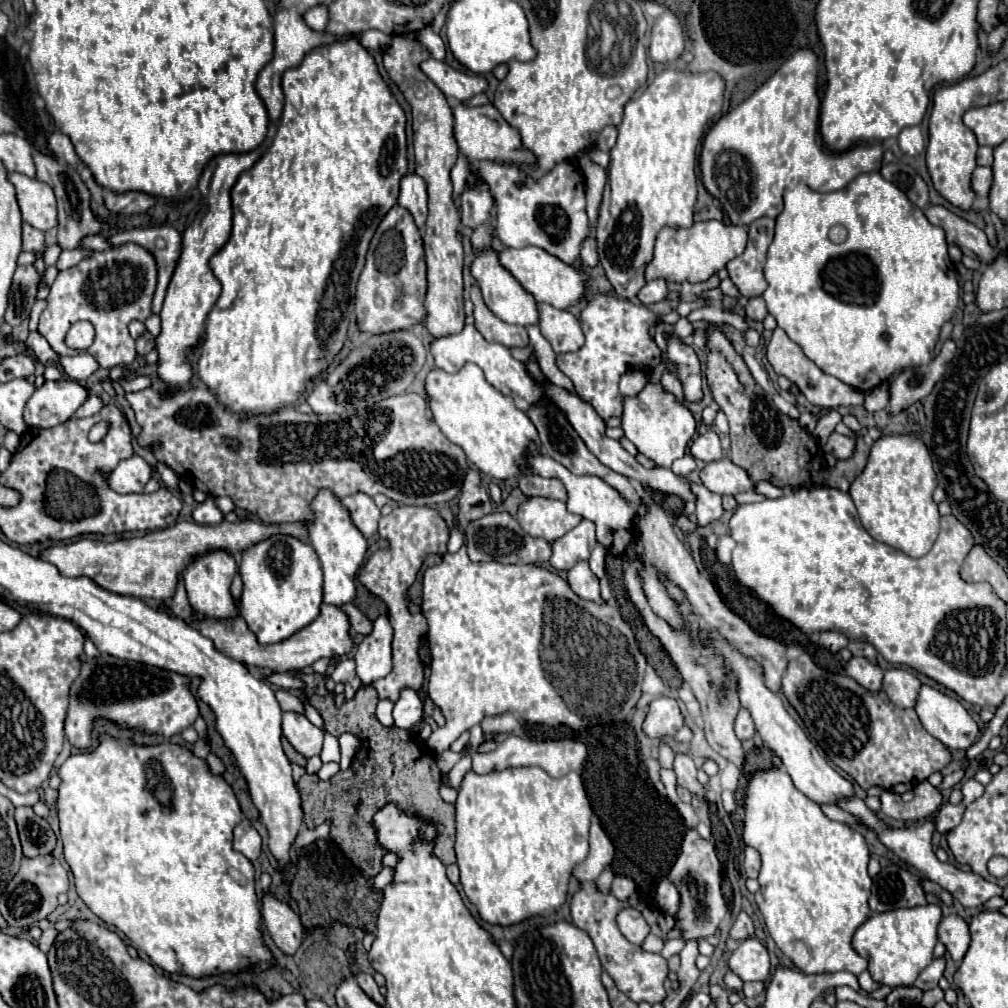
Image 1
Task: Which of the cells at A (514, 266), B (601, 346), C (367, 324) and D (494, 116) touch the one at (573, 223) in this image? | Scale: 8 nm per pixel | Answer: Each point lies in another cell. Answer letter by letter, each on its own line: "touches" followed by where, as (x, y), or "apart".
A: touches (545, 251)
B: apart
C: apart
D: touches (498, 161)

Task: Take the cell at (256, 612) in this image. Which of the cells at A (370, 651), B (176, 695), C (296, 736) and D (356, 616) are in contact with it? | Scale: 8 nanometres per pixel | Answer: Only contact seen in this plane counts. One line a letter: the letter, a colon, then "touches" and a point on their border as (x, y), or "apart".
A: apart
B: apart
C: apart
D: apart

